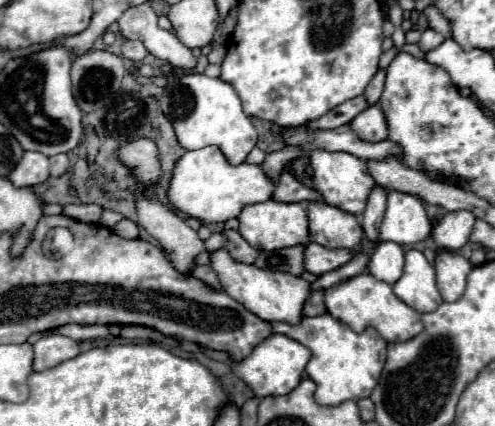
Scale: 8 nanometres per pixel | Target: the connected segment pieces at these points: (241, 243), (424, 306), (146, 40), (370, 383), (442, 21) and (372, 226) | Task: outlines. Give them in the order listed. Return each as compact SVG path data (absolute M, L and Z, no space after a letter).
M223 230L223 234L227 236L227 244L223 246L235 260L245 262L245 264L253 264L255 258L259 256L259 250L255 250L253 246L249 246L245 242L245 238L241 238L241 234L237 230Z
M419 250L405 252L403 276L393 284L393 292L421 314L437 310L437 306L443 302L435 286L435 270Z
M149 2L125 10L117 20L117 30L127 40L143 42L153 56L169 62L173 68L191 70L195 66L193 52L183 46L173 32L159 28L157 14L149 6Z
M323 314L313 318L305 316L299 324L275 322L273 330L301 342L313 352L305 370L309 378L317 384L317 392L315 392L317 404L337 406L345 400L367 398L381 376L387 342L379 336L375 328L365 328L361 334L357 334L345 322L333 318L331 314Z
M437 6L425 8L425 16L427 16L427 22L429 22L431 28L435 28L437 32L441 32L445 38L451 36L451 22L443 16L443 12Z
M375 184L371 194L369 194L367 208L361 216L361 228L363 228L363 232L369 240L377 240L379 226L381 226L381 220L383 220L383 214L385 214L385 206L387 206L387 192L385 192L383 186Z

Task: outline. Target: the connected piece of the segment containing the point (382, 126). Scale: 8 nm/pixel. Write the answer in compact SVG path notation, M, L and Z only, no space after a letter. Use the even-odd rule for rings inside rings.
M379 104L369 106L361 114L357 114L357 118L353 118L351 126L367 142L381 142L381 140L387 140L387 136L389 136L387 118L385 118L385 114L383 114Z

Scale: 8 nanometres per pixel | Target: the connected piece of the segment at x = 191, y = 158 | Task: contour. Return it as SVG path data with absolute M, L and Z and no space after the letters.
M207 146L201 150L185 152L179 158L169 184L169 200L177 210L193 218L199 218L205 224L211 224L239 216L241 208L247 204L269 200L275 188L277 188L277 178L267 176L261 164L241 162L233 166L217 146Z

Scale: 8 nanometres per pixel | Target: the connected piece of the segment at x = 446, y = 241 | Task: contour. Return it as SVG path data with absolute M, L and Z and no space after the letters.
M469 210L447 212L439 224L433 228L433 240L439 250L459 250L471 236L475 224L475 214Z

